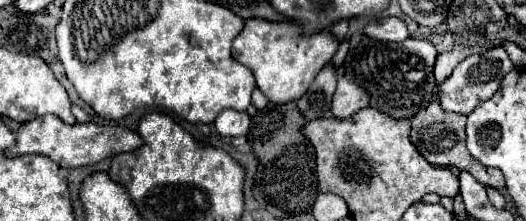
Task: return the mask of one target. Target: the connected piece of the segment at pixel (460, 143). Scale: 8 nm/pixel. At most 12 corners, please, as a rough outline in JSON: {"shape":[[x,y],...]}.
{"shape":[[436,101],[410,119],[410,141],[434,167],[504,187],[502,171],[474,161],[464,115]]}

